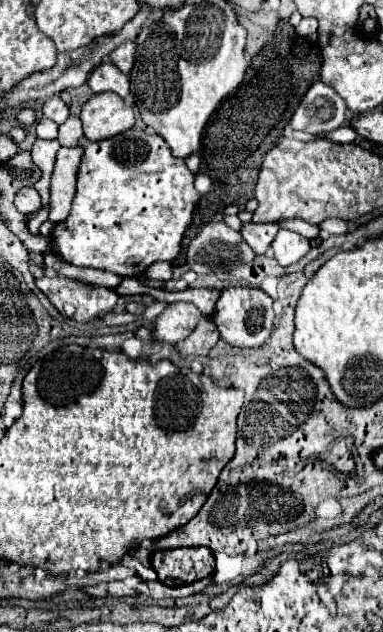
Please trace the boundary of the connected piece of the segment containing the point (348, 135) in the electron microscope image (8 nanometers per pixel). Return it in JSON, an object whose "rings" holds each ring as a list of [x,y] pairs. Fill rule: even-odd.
{"rings":[[[341,126],[333,132],[327,132],[327,134],[317,134],[317,138],[321,140],[329,140],[329,142],[339,142],[339,144],[345,144],[345,142],[353,142],[357,138],[357,132],[353,132],[353,128],[349,126]]]}

